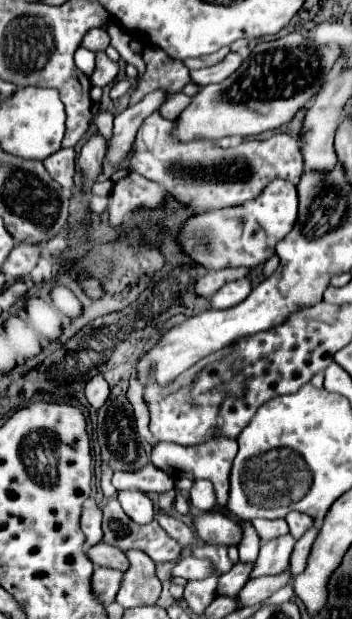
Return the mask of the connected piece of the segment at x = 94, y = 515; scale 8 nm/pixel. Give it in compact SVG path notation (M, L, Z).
M88 501L84 505L84 511L82 511L82 531L86 535L86 543L84 543L84 549L88 551L94 543L100 543L102 541L102 511L98 509L96 503Z

